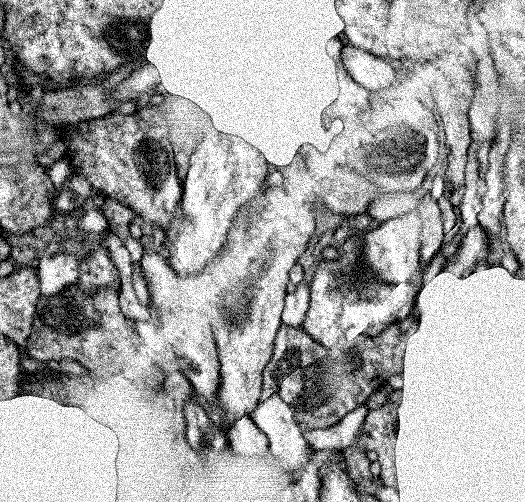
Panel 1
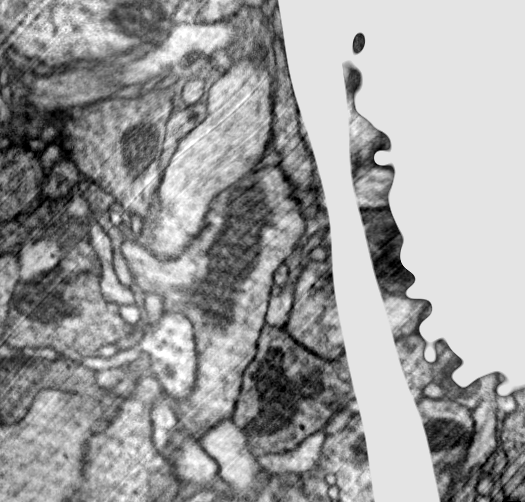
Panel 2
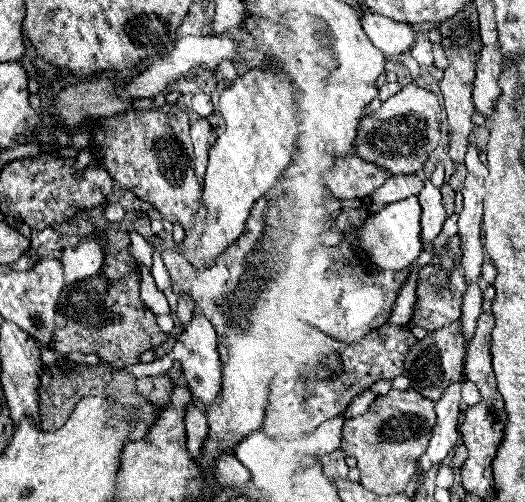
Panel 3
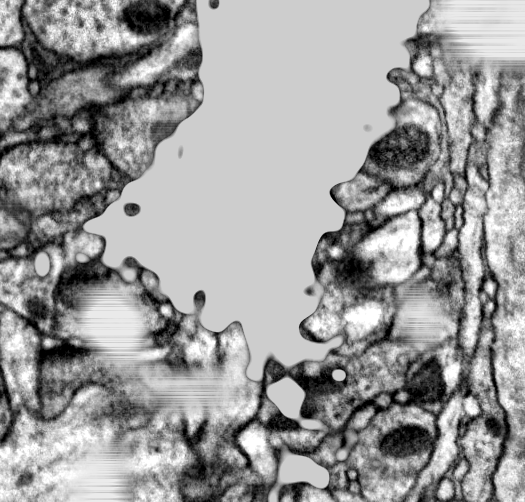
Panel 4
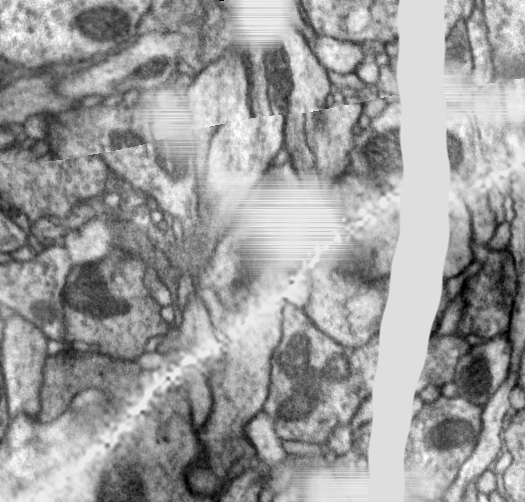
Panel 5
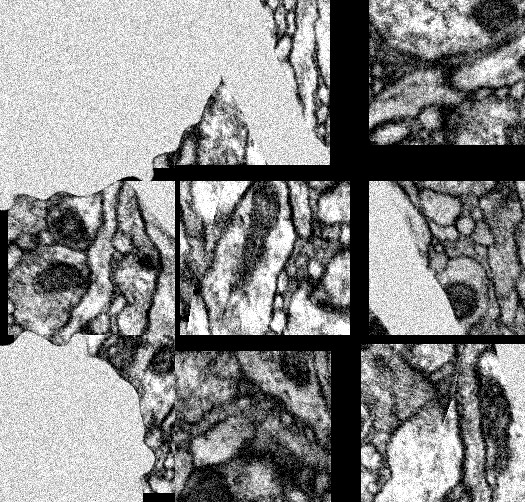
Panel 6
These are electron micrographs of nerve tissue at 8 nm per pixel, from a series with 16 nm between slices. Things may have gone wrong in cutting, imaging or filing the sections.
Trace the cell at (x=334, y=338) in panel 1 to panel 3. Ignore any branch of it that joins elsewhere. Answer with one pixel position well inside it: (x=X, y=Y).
(x=348, y=297)

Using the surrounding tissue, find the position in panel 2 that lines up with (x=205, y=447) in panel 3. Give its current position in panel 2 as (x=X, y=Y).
(x=170, y=439)

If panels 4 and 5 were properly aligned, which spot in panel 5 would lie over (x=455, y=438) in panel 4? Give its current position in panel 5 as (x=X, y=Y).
(x=498, y=431)

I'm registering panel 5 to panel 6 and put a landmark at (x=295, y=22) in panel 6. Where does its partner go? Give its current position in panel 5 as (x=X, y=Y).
(x=513, y=209)

